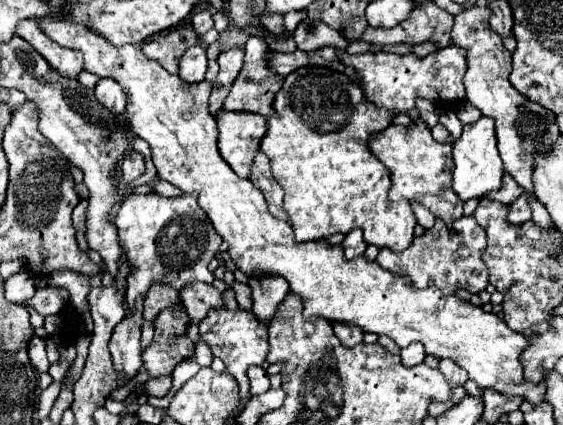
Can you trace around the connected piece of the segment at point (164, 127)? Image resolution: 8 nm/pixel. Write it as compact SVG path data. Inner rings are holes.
M70 17L66 19L36 19L38 25L46 31L46 35L60 43L62 47L80 49L84 53L84 69L98 77L114 79L126 93L126 117L134 135L142 137L150 143L152 161L158 169L158 177L172 183L184 193L198 193L198 205L210 217L218 235L230 245L228 255L236 263L240 271L246 275L282 275L294 293L304 299L304 315L306 317L324 317L328 321L352 323L362 327L366 333L388 335L396 341L398 347L408 347L414 341L424 343L426 353L434 355L436 359L452 359L458 367L462 367L472 381L478 383L480 389L494 389L502 395L518 395L534 405L544 401L546 383L528 383L524 379L524 367L520 361L520 353L530 345L522 333L512 331L498 315L486 313L482 307L474 307L472 303L460 301L456 295L444 295L436 285L428 285L426 289L416 289L406 277L394 275L382 269L376 261L368 261L364 257L346 261L344 251L340 245L330 245L326 239L322 241L306 241L296 243L294 233L286 221L276 219L270 215L262 191L258 191L252 181L240 179L230 165L222 159L218 151L218 125L216 119L208 111L208 99L212 85L208 81L202 83L184 83L178 75L170 75L164 67L156 61L148 59L136 45L122 45L114 47L104 37L92 33L90 29L74 23Z

